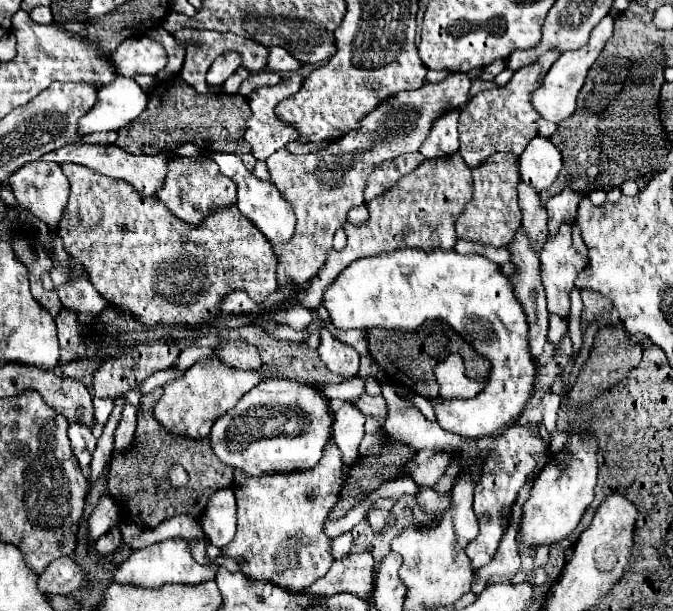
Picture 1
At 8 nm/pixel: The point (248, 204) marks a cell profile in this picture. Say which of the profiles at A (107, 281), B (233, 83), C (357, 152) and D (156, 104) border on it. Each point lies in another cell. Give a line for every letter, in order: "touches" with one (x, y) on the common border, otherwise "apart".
A: touches (254, 225)
B: apart
C: touches (292, 209)
D: touches (235, 154)

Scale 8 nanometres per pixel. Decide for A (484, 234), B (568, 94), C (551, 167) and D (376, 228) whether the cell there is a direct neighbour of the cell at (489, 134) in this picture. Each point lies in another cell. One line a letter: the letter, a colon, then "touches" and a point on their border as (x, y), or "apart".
A: touches (494, 154)
B: touches (539, 87)
C: touches (526, 146)
D: touches (464, 160)

